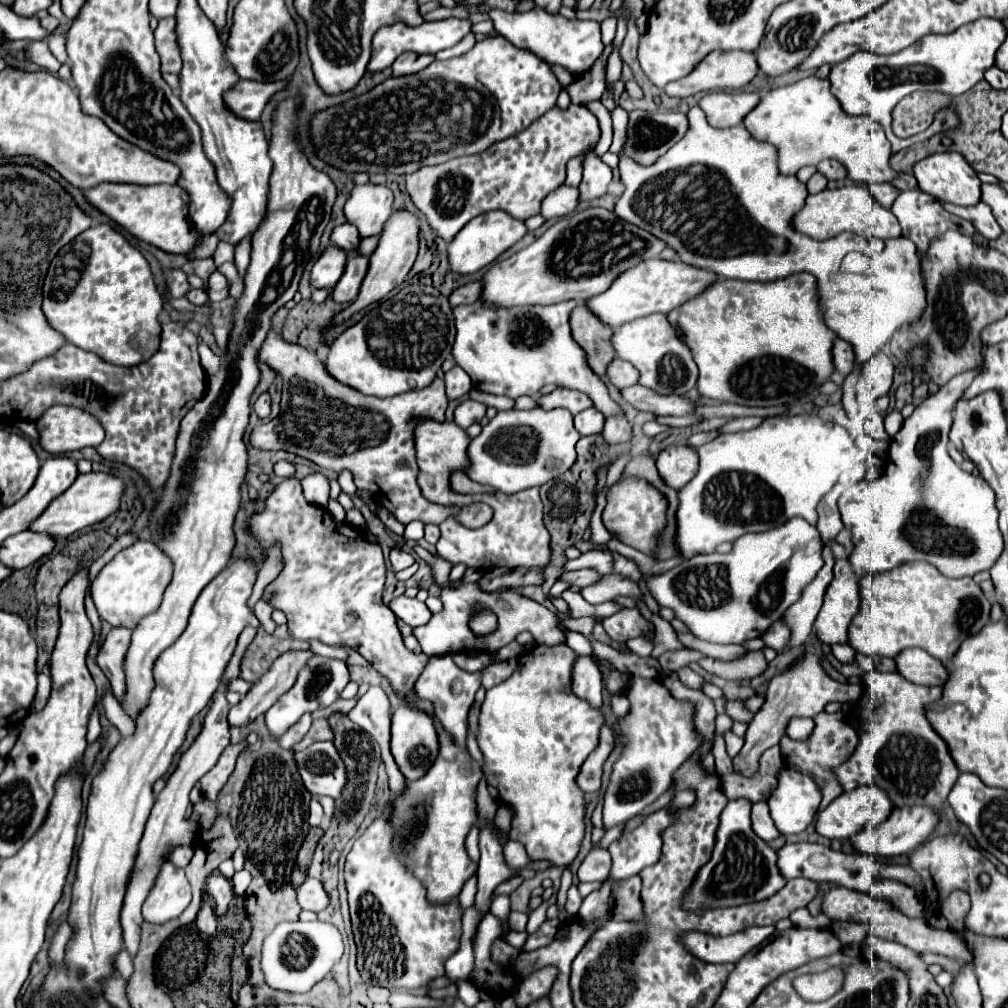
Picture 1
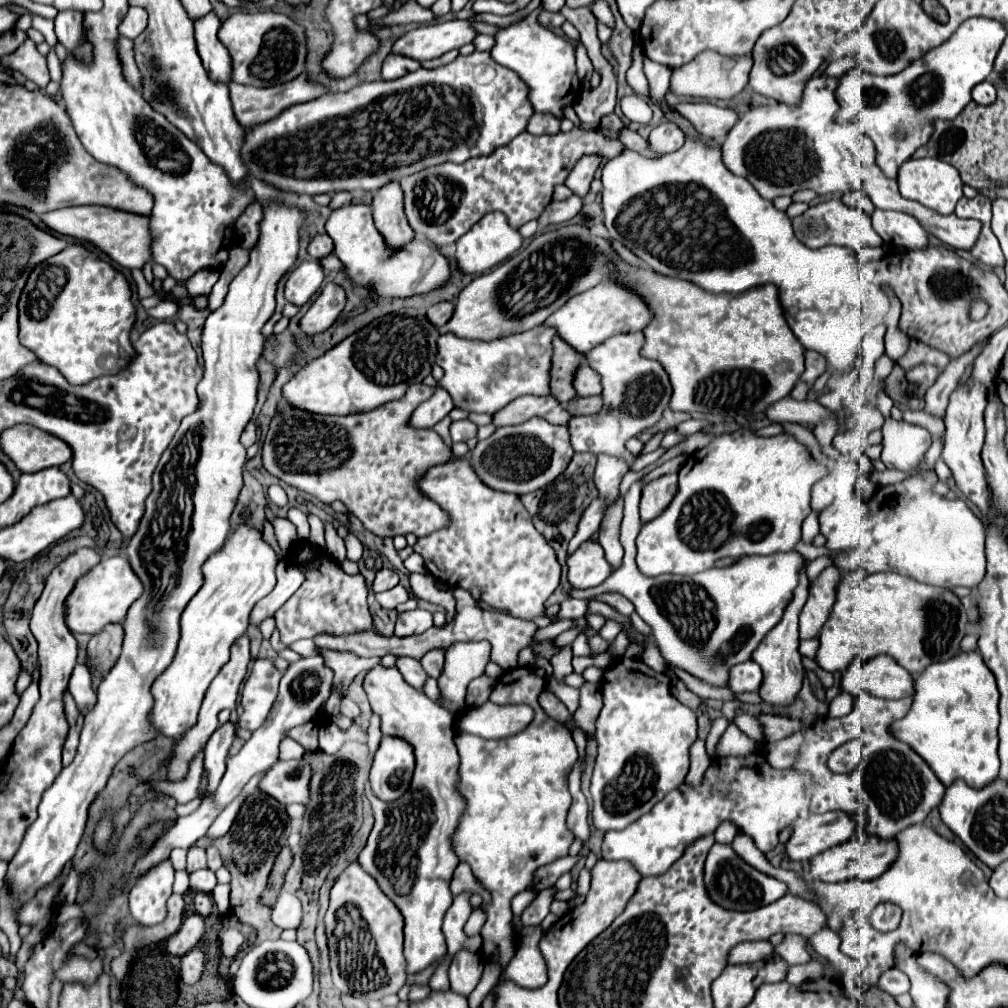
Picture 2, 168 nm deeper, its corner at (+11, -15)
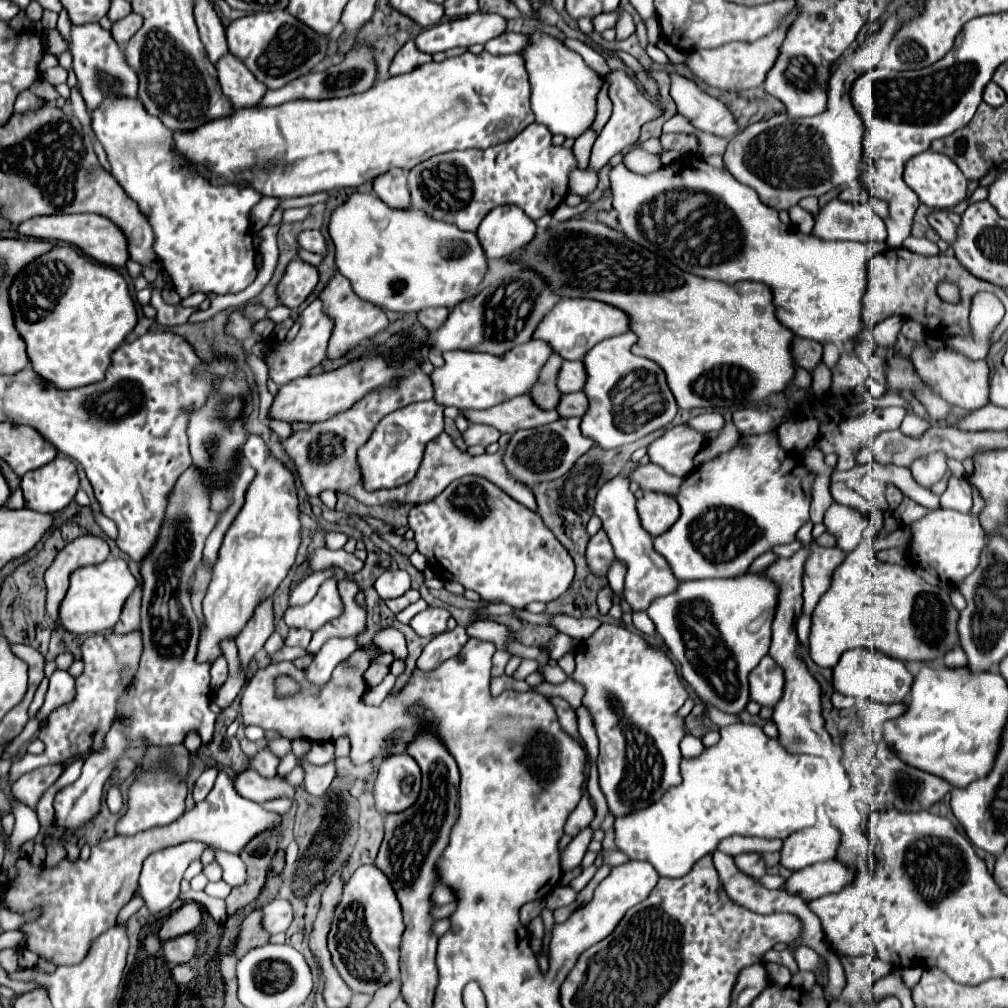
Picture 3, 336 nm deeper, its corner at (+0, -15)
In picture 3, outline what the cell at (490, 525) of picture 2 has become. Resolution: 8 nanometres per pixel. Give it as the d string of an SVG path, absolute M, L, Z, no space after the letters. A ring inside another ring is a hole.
M463 476L451 482L433 502L413 506L409 512L409 526L415 532L417 550L429 560L429 568L443 582L455 580L467 590L475 590L485 602L499 600L515 608L525 608L535 600L551 602L571 586L575 576L573 558L543 524L543 518L481 476Z

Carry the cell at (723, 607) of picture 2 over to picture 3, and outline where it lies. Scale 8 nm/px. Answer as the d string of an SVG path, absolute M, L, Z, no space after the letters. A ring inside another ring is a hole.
M743 574L737 578L711 578L679 582L679 588L671 596L653 600L647 608L657 634L665 640L673 658L681 664L685 682L697 692L699 698L711 702L721 712L739 714L749 702L747 674L759 664L771 646L771 624L779 600L779 586L765 574Z

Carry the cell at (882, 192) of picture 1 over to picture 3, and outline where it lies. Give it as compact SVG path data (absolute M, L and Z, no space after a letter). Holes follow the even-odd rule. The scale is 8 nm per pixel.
M859 184L849 186L839 194L839 200L843 200L843 202L869 202L869 198L871 198L871 194Z

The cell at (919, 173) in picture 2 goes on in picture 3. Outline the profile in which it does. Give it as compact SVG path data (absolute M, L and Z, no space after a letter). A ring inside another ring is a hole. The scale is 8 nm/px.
M927 150L927 152L911 158L905 164L903 180L919 196L919 200L929 208L941 208L941 210L955 208L961 200L967 198L967 178L963 176L959 166L951 158L947 158L945 154L939 154L939 152Z

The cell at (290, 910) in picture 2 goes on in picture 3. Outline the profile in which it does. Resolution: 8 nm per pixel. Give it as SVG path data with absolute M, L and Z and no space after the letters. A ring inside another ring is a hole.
M275 898L271 904L263 906L263 926L269 934L287 932L293 922L293 906L289 900Z

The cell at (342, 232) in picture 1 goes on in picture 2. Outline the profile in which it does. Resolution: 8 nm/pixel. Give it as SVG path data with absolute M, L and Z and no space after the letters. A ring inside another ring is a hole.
M326 234L314 236L314 238L310 240L310 244L308 244L308 254L310 254L312 258L324 258L324 256L328 256L332 250L334 250L334 248L332 248L332 238L328 238Z

